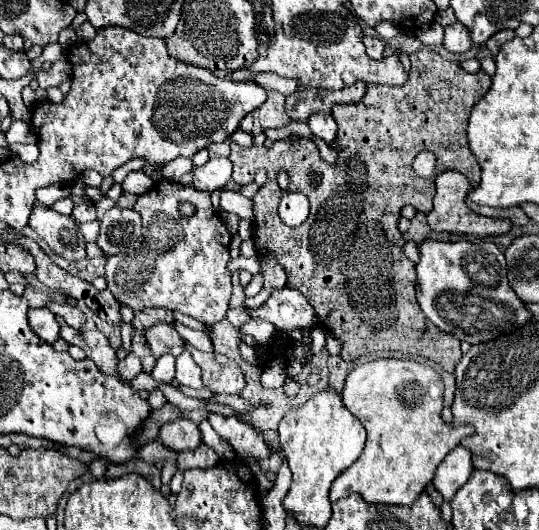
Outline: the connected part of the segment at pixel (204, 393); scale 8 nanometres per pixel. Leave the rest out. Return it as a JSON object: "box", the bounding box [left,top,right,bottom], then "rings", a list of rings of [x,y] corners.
{"box":[176,385,213,399],"rings":[[[179,385],[176,388],[180,390],[180,392],[182,392],[183,394],[186,394],[186,396],[190,396],[197,399],[210,399],[213,396],[212,392],[206,387],[196,390]]]}

